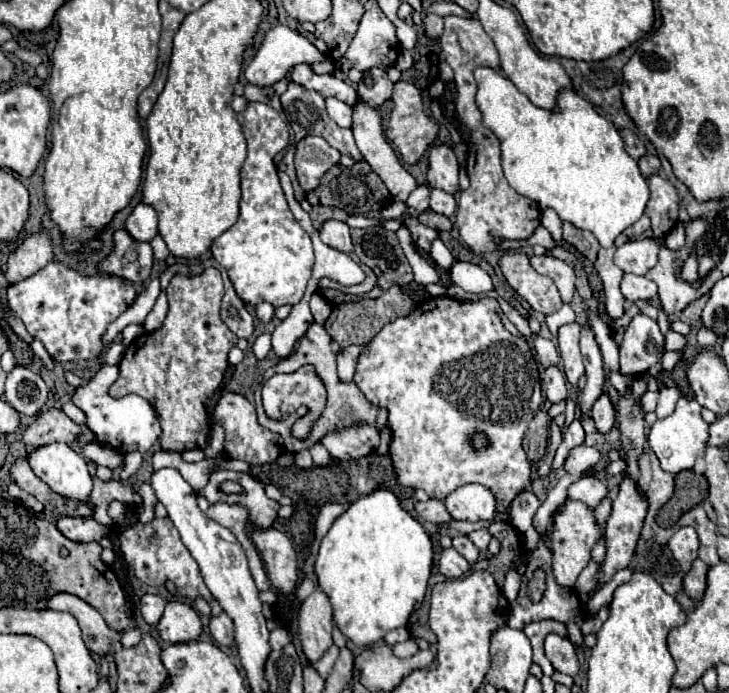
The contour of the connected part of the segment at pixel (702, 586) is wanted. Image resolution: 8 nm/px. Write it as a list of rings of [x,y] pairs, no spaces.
[[[696,558],[690,572],[684,576],[684,594],[688,594],[696,604],[702,600],[702,594],[706,590],[706,574],[708,574],[708,566]]]

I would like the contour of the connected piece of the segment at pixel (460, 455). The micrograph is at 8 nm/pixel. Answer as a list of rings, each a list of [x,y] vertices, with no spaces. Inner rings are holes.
[[[442,296],[442,298],[432,298],[430,302],[418,306],[412,314],[396,318],[392,322],[388,322],[362,350],[360,358],[358,358],[358,366],[354,372],[354,382],[360,388],[360,392],[366,396],[366,400],[372,406],[384,406],[388,410],[388,428],[392,430],[392,442],[390,442],[390,458],[392,458],[392,466],[398,478],[398,484],[408,486],[408,488],[422,488],[430,498],[438,498],[444,500],[450,492],[454,492],[456,488],[464,486],[464,484],[482,484],[486,488],[490,488],[490,492],[498,498],[498,512],[506,512],[506,508],[510,506],[510,502],[514,500],[514,496],[526,486],[530,484],[530,474],[532,474],[532,466],[530,460],[526,456],[526,452],[522,450],[522,438],[524,432],[528,428],[528,422],[534,418],[534,414],[540,410],[542,406],[542,396],[540,396],[540,380],[538,380],[538,364],[534,360],[534,354],[528,346],[528,342],[524,338],[512,336],[502,320],[500,320],[500,312],[502,308],[498,306],[498,302],[494,298],[478,298],[472,302],[458,302],[454,298]],[[474,432],[482,432],[488,436],[488,444],[482,450],[476,450],[472,446],[472,434]]]

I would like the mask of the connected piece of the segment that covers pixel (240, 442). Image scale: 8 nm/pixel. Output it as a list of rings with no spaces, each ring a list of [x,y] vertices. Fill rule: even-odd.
[[[228,392],[224,394],[214,410],[212,410],[212,416],[216,420],[218,426],[224,428],[226,432],[226,442],[224,442],[224,454],[228,458],[236,458],[236,460],[244,460],[248,464],[268,464],[268,462],[274,462],[282,452],[284,452],[284,442],[282,442],[282,436],[280,434],[274,434],[270,432],[268,428],[262,428],[256,420],[256,410],[254,410],[254,404],[248,402],[244,396],[236,394],[236,392]]]

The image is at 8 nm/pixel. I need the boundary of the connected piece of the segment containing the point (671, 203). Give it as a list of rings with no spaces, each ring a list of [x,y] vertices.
[[[654,174],[648,178],[650,200],[646,204],[646,214],[652,220],[652,230],[656,238],[664,238],[678,224],[678,192],[662,176]]]

